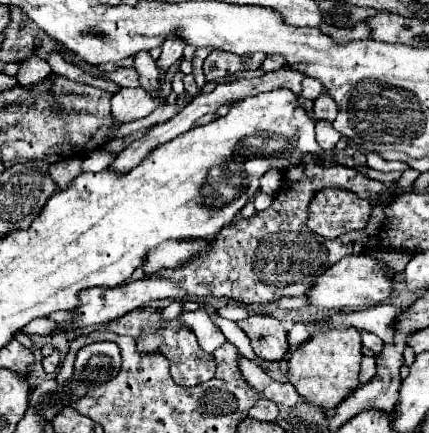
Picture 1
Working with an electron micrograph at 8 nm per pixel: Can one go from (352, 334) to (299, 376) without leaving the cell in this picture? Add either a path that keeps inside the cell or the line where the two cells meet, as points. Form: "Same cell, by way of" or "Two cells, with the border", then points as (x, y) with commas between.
Same cell, by way of (346, 352), (329, 360)

